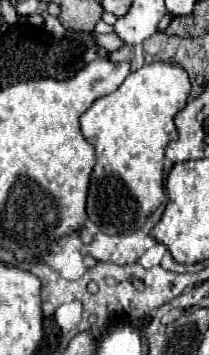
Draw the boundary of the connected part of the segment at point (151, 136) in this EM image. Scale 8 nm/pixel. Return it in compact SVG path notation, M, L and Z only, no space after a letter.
M154 62L148 66L142 66L128 74L128 78L122 82L122 86L108 94L98 98L82 116L80 116L80 128L82 136L94 146L96 150L96 166L90 180L88 190L88 218L106 234L132 234L140 230L146 222L146 218L160 206L164 198L164 150L172 136L176 138L176 126L174 116L186 106L190 92L190 80L184 68L174 64L162 64Z

